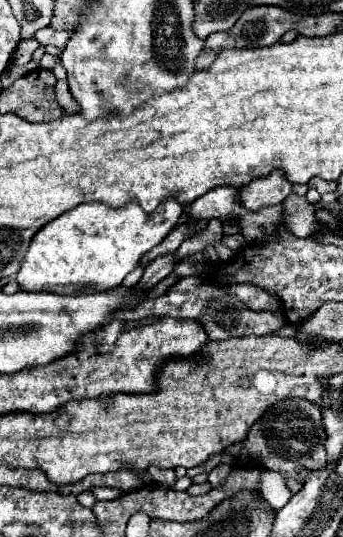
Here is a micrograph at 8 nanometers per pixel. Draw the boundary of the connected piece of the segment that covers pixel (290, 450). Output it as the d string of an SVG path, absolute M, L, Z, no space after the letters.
M285 399L269 407L249 429L247 437L239 443L233 443L231 447L223 449L221 453L215 453L209 457L209 461L193 467L187 471L187 477L199 475L199 473L211 473L217 465L229 465L229 467L255 467L255 469L271 469L279 471L291 493L297 493L297 473L301 469L321 469L327 465L327 453L323 447L325 441L325 429L321 425L321 413L319 407L307 399Z

